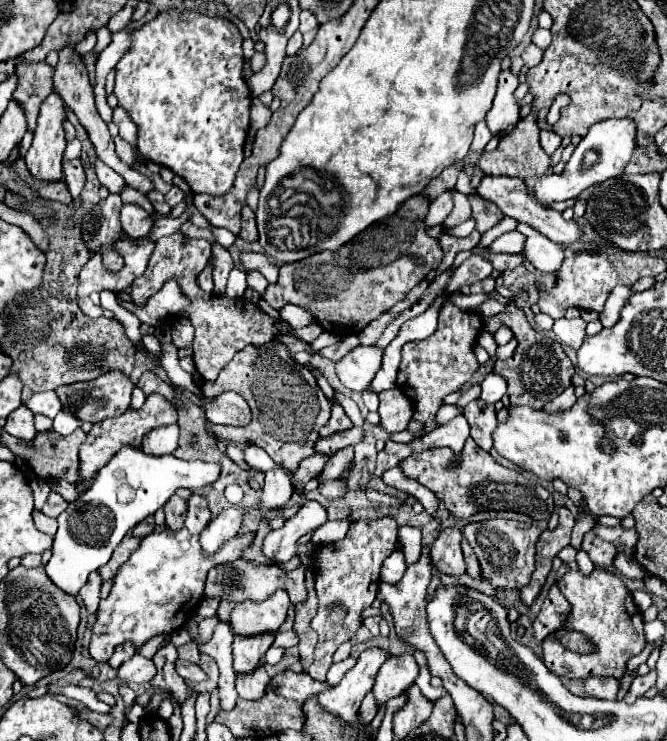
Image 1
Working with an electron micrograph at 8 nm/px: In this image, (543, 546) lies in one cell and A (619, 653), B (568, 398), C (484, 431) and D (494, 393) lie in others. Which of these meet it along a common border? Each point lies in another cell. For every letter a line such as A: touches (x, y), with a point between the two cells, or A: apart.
A: touches (562, 548)
B: apart
C: apart
D: apart

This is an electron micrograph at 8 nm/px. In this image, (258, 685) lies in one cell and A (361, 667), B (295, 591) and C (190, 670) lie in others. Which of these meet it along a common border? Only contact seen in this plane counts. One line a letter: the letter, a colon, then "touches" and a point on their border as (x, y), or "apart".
A: apart
B: apart
C: apart

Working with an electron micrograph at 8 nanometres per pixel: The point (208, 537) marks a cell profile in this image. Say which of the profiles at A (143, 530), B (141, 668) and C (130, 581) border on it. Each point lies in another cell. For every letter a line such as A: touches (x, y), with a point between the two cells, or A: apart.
A: apart
B: apart
C: touches (219, 548)

